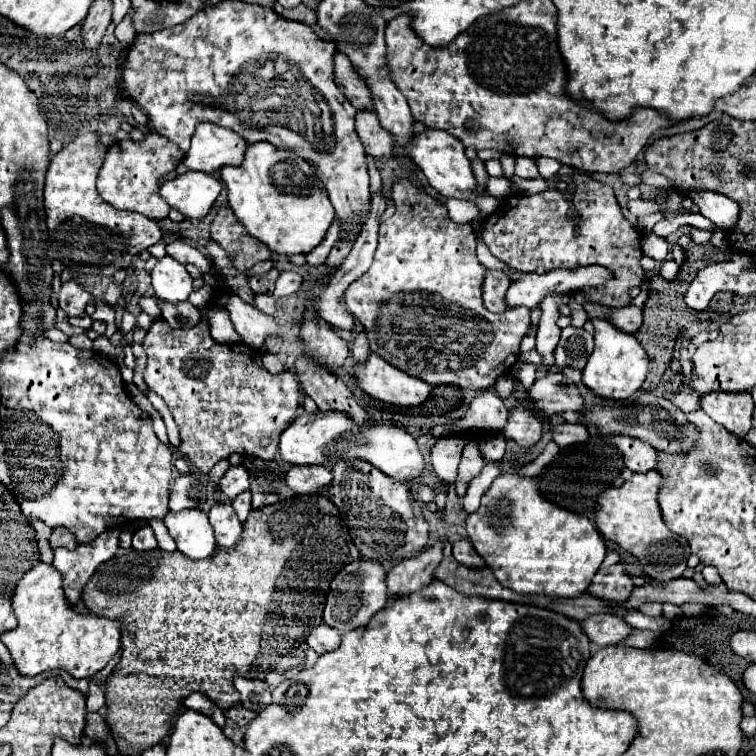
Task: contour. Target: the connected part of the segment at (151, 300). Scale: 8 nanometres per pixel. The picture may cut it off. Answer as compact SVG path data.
M155 296L141 297L139 299L139 304L142 310L146 312L148 315L150 315L153 319L157 319L161 317L161 311L159 309L157 298Z

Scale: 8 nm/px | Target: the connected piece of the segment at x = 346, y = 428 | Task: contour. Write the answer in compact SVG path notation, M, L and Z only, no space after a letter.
M327 411L327 417L315 421L307 421L305 417L295 419L281 433L279 453L281 459L291 465L323 465L327 469L331 469L341 459L363 459L381 469L385 475L393 477L393 481L401 483L409 483L411 479L425 473L425 459L419 453L415 439L405 429L371 419L365 425L357 425L355 421L349 421L349 417L345 417L341 411Z

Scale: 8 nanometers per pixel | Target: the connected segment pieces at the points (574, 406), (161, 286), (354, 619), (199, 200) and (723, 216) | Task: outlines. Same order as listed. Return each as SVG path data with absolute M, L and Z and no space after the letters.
M549 371L543 377L539 375L539 379L529 389L529 399L535 403L535 409L543 415L581 411L585 407L577 385L569 381L561 371Z
M165 255L157 261L157 265L151 271L153 289L159 299L167 299L171 303L185 301L193 287L191 287L191 275L187 273L185 265L175 261L171 255Z
M359 559L353 561L349 565L345 565L335 579L331 581L329 593L327 593L327 603L325 603L325 615L323 621L337 629L339 633L347 633L355 627L367 625L369 619L381 611L381 607L385 607L389 595L387 595L387 583L385 583L385 569L381 567L381 563L377 561L367 561L367 559Z
M187 171L159 187L161 197L171 209L177 209L187 219L201 219L209 213L213 201L221 193L221 181L209 173Z
M695 191L689 193L689 197L693 199L695 205L699 205L701 215L713 221L719 229L729 231L733 229L733 225L737 225L737 217L739 217L737 201L715 191Z

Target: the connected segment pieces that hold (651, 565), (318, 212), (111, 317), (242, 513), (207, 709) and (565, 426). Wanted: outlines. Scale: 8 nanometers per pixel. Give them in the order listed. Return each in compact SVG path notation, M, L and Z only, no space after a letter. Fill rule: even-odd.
M655 471L633 473L633 477L625 481L623 487L617 489L611 487L597 497L595 525L605 539L621 545L625 551L635 555L639 563L645 567L645 575L657 581L669 581L683 575L683 571L687 569L687 559L691 555L691 549L685 537L671 533L671 529L665 525L657 501L659 491L661 491L661 473Z
M267 141L249 143L239 167L221 169L221 181L237 221L275 253L309 253L333 223L335 211L325 187L313 177L311 165L289 149L277 149Z
M93 301L93 305L95 305L95 311L91 313L91 317L105 321L107 329L104 335L111 338L116 332L115 311L113 311L113 307L109 307L109 305L105 305L105 303L97 303L97 301Z
M243 491L241 495L237 495L237 497L233 499L231 507L235 509L237 517L239 517L241 521L245 521L247 515L249 515L249 511L251 511L251 493L249 493L249 491Z
M191 693L191 695L185 699L185 707L187 707L187 709L195 709L195 711L211 717L219 727L225 725L225 713L223 713L223 709L219 709L211 699L203 697L203 693Z
M559 423L553 429L553 441L561 447L569 447L569 445L577 445L583 443L585 439L589 439L589 429L581 423Z

